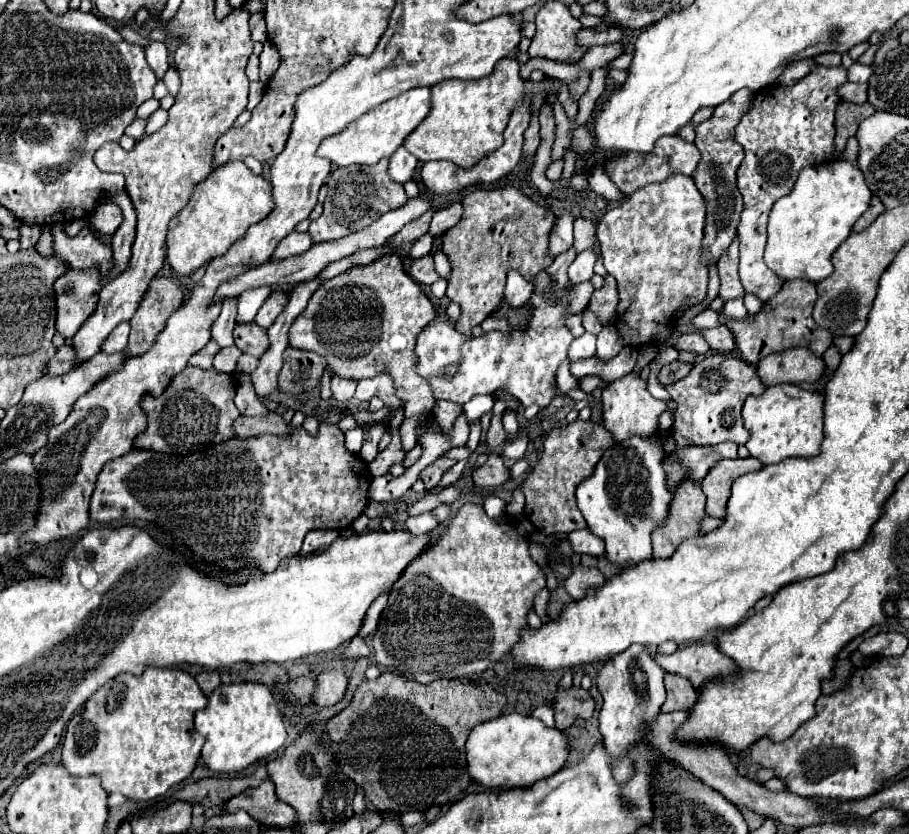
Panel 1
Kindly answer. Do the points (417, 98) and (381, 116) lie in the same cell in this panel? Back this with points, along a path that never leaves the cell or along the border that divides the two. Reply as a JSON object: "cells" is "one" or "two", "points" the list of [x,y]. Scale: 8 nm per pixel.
{"cells":"one","points":[[403,107]]}

